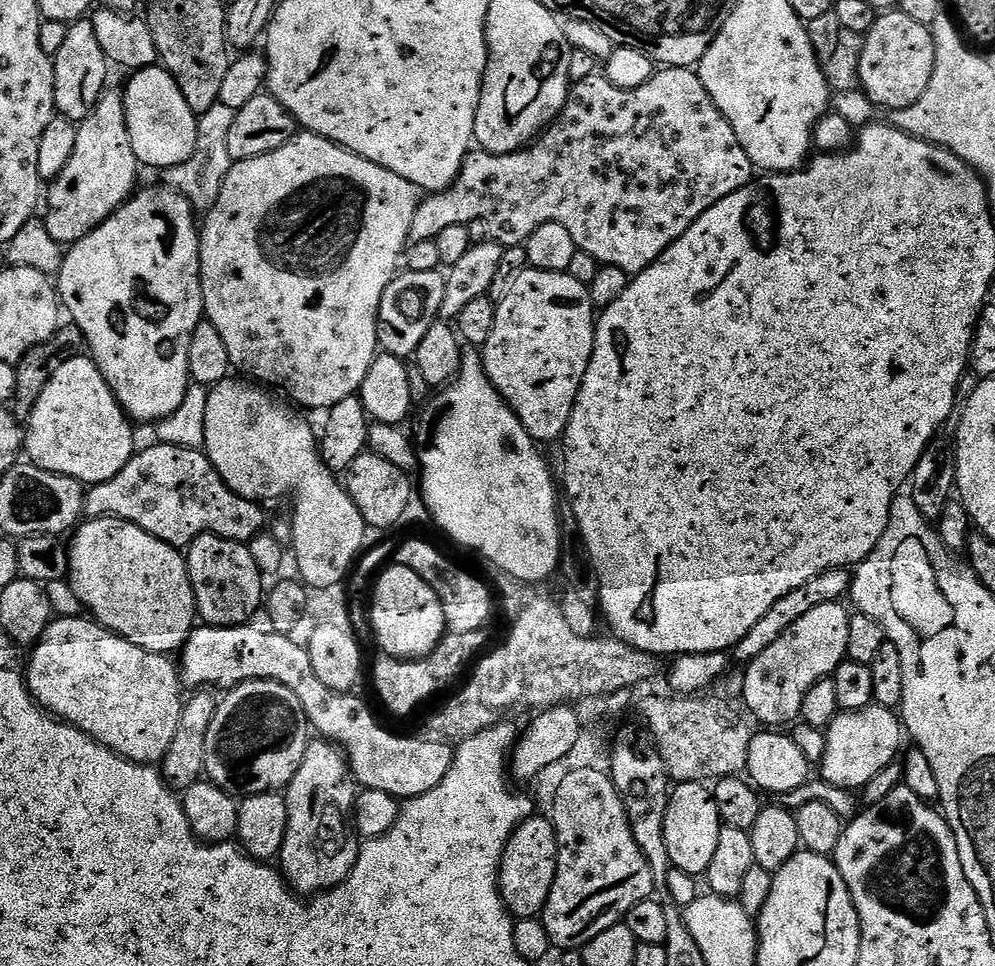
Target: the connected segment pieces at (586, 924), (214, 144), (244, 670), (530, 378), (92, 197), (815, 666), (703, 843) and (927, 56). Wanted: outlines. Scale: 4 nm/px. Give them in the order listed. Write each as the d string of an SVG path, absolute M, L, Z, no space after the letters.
M594 769L575 770L567 775L558 789L557 800L550 811L552 827L556 830L556 877L546 902L542 919L544 928L552 937L555 947L583 949L602 930L621 923L628 911L638 902L649 899L652 892L653 865L645 856L638 842L635 841L631 826L628 824L627 810L624 801L612 777L607 772Z
M220 103L210 106L210 110L199 113L197 145L194 146L190 158L180 165L163 169L163 183L188 199L197 213L206 214L216 205L226 174L234 163L230 158L230 146L226 146L226 141L230 138L230 126L234 126L235 117L236 110Z
M251 623L236 624L232 628L217 628L215 626L197 626L188 635L188 641L178 656L178 667L181 681L189 689L199 689L199 684L217 684L223 690L237 688L239 684L245 684L251 680L273 680L282 682L298 694L298 702L308 715L309 725L316 728L321 737L331 740L333 744L339 746L344 755L348 757L349 764L352 765L352 774L356 777L357 785L361 789L382 790L386 794L399 798L407 802L414 796L421 796L446 778L446 774L454 766L454 748L451 744L443 744L440 740L429 740L421 738L419 735L395 736L392 732L387 732L382 725L376 721L374 713L368 709L368 704L364 700L359 700L359 695L350 692L335 692L330 690L330 686L322 683L322 678L314 674L314 666L310 662L310 654L303 643L300 644L291 635L284 635L273 630L263 632L260 628L252 628Z
M528 266L517 272L512 281L504 301L497 303L494 330L490 330L490 338L482 346L484 373L533 440L559 441L570 422L582 378L590 366L598 309L592 302L589 285L578 282L567 272L543 272Z
M109 87L98 98L96 109L79 121L74 142L74 154L70 162L51 181L46 192L48 217L42 224L48 229L50 238L61 246L71 246L86 238L106 218L113 216L137 191L136 175L142 172L142 165L136 160L134 147L127 129L127 114L124 113L124 93L118 87Z
M840 602L814 606L814 610L802 614L802 618L798 618L798 622L778 638L778 642L762 650L762 654L747 665L744 704L753 721L756 719L765 729L780 730L785 727L783 724L792 726L801 719L806 694L810 694L818 682L829 679L847 657L852 616L844 606Z
M702 782L679 783L671 791L665 820L665 846L667 855L672 858L671 867L697 878L703 877L708 871L710 858L714 858L719 837L713 791Z
M901 10L885 11L877 15L874 26L864 36L859 87L877 109L905 108L918 102L930 86L935 57L934 38L929 25L919 24Z

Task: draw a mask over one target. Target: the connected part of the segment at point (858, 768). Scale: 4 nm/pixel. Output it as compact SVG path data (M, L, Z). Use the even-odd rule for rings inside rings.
M869 706L857 712L841 711L828 725L826 754L822 765L823 779L838 788L863 789L885 767L897 759L900 752L902 720L888 708Z

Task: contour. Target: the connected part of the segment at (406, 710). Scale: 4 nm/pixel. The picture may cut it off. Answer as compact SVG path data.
M481 630L470 634L445 635L439 646L420 660L397 660L394 656L377 655L376 665L373 668L371 665L370 676L372 672L372 684L376 687L381 702L388 707L390 713L400 718L418 711L443 688L451 689L451 684L456 679L459 681L475 665L481 653L489 647L486 633L487 631Z

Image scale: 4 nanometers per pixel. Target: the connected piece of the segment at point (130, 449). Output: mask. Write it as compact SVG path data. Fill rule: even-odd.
M87 355L61 360L51 372L23 429L23 455L42 470L69 476L85 486L114 478L137 451L133 421L125 416L98 366Z

